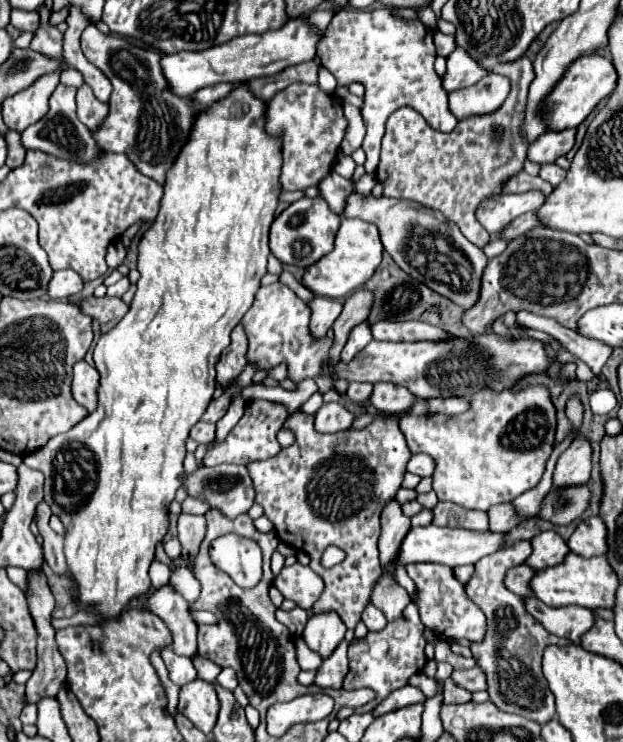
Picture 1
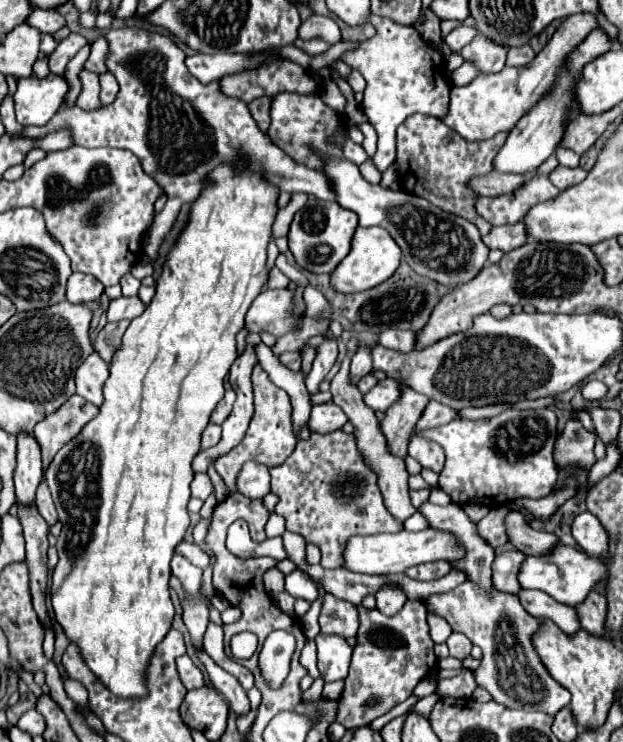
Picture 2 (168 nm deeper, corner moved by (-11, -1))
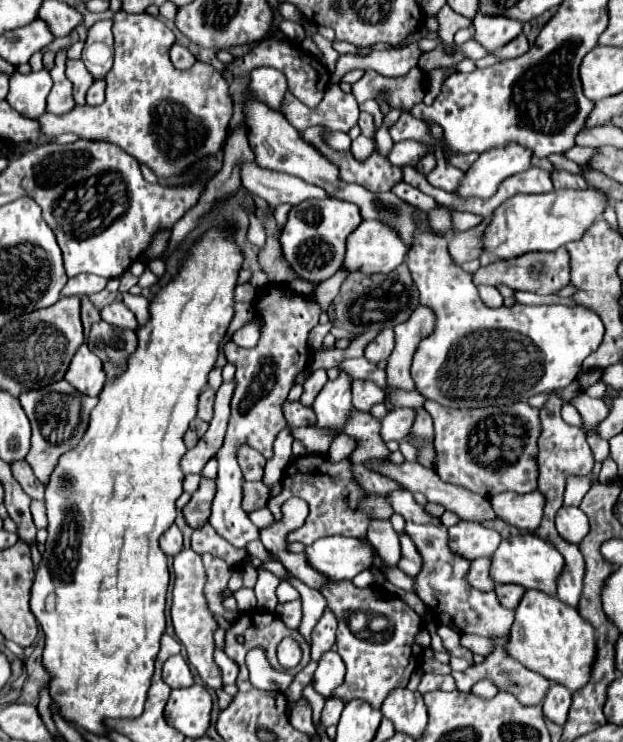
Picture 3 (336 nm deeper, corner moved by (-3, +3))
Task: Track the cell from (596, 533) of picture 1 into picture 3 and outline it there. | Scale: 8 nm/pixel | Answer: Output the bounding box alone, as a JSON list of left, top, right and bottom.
[555,506,589,544]

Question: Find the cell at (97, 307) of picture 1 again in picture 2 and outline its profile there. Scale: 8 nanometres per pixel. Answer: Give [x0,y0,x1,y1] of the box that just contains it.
[93,320,129,364]

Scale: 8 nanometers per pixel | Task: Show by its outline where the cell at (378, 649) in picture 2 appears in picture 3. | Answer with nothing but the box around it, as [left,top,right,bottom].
[321,580,423,710]

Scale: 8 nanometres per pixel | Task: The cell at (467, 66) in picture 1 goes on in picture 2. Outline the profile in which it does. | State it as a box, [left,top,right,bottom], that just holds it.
[461,36,507,72]

